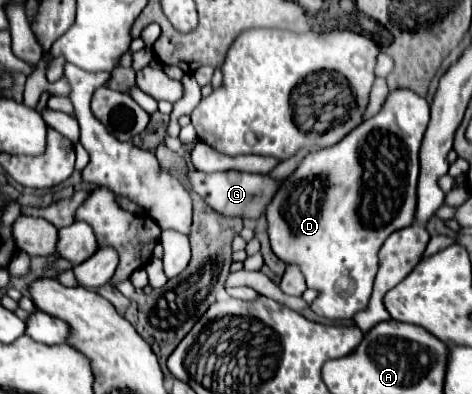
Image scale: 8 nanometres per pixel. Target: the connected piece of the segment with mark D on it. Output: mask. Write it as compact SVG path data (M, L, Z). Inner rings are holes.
M411 90L389 92L383 108L373 118L359 124L339 144L307 154L297 170L287 176L267 204L267 232L271 248L285 264L301 268L307 288L315 288L319 296L311 310L331 320L347 320L367 308L373 282L379 270L379 248L389 234L415 222L419 148L429 124L429 104Z

